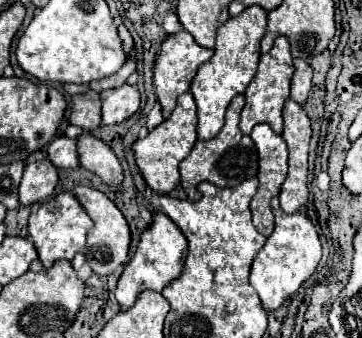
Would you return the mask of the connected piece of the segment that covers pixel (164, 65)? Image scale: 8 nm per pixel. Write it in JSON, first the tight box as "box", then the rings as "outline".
{"box":[154,30,214,118],"outline":[[[180,30],[178,34],[172,34],[168,36],[162,46],[160,46],[160,52],[158,52],[160,60],[158,60],[158,66],[154,70],[154,84],[156,84],[156,96],[162,104],[162,114],[164,118],[170,118],[170,114],[174,112],[176,108],[176,100],[180,94],[188,92],[192,80],[194,80],[194,74],[198,72],[198,68],[208,62],[212,56],[214,56],[214,50],[210,48],[202,48],[194,42],[192,34],[186,32],[186,30]]]}

